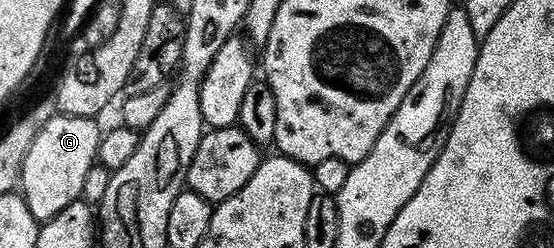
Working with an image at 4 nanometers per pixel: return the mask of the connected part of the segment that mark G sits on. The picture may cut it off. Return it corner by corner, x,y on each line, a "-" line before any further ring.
56,113
51,120
45,121
45,125
41,125
41,133
33,137
33,145
29,145
29,153
25,153
23,162
21,194
35,219
51,219
61,213
65,205
82,196
85,173
96,166
99,153
101,127
95,122
94,118

